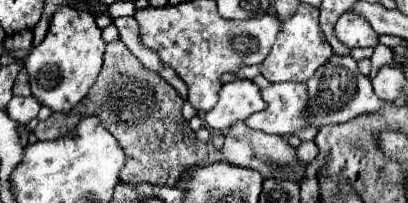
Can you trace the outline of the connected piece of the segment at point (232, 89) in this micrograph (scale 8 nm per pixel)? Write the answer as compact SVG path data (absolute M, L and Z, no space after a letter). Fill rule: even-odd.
M234 80L222 86L220 100L204 114L204 122L214 130L226 130L262 108L266 108L266 102L260 96L260 88L250 80Z

